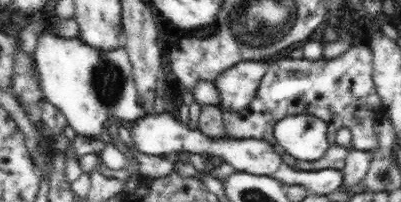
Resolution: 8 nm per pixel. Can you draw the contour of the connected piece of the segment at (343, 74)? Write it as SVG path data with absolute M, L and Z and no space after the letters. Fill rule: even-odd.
M365 44L352 45L341 56L331 60L293 59L285 54L273 59L261 80L255 98L241 110L222 110L227 137L235 140L267 141L285 163L297 170L318 171L325 168L345 170L350 150L375 151L377 148L375 125L383 114L383 106L372 80L372 60L372 50ZM303 113L317 116L328 126L328 149L319 160L313 162L297 160L287 154L274 137L274 126L279 120ZM340 128L351 131L350 150L335 141Z

